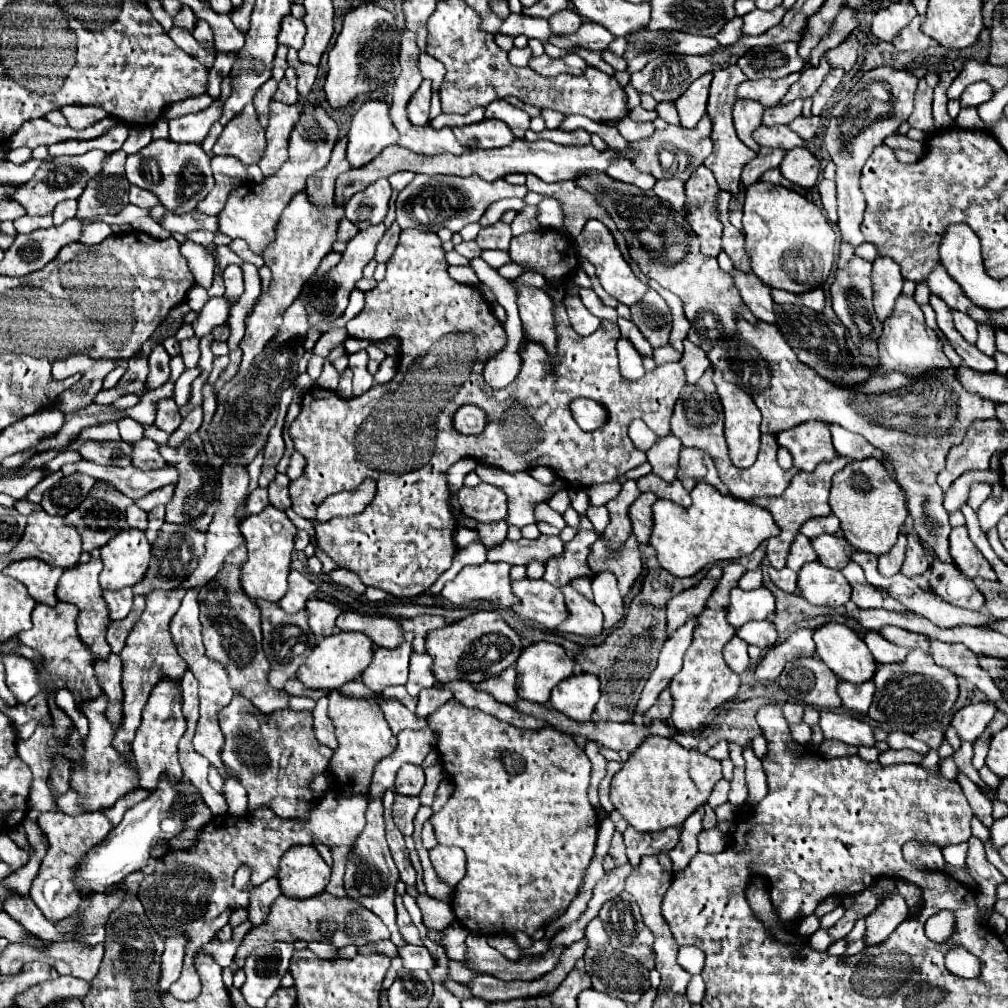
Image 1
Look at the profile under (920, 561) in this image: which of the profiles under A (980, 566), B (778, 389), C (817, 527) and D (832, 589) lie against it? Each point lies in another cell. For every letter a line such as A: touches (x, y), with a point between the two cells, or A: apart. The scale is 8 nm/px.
A: apart
B: touches (919, 538)
C: apart
D: apart

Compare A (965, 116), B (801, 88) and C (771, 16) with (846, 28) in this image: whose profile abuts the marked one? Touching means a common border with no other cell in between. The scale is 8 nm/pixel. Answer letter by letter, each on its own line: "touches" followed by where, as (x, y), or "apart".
A: apart
B: touches (816, 65)
C: apart

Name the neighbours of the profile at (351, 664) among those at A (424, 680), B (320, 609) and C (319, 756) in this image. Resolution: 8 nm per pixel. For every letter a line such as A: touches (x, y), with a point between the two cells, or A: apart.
A: apart
B: touches (327, 636)
C: apart

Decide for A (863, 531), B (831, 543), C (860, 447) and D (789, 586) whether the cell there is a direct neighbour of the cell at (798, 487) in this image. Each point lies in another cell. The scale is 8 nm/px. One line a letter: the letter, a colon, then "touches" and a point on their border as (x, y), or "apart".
A: touches (830, 485)
B: apart
C: touches (844, 456)
D: touches (776, 568)

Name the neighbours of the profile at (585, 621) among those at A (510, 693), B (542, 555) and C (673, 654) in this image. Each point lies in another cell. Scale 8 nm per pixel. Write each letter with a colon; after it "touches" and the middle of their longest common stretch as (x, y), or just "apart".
A: apart
B: apart
C: apart

